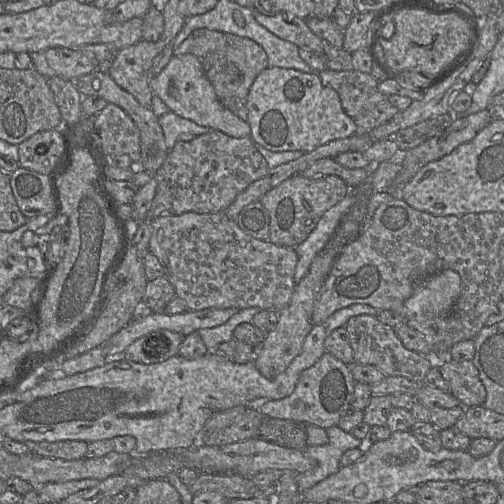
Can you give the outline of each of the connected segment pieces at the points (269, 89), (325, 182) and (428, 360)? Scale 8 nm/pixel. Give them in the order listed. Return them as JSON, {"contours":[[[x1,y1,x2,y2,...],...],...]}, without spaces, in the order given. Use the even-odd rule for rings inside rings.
{"contours":[[[264,69,249,90,247,109,250,137,255,143,273,152,308,153,357,132,354,119,344,112,337,92,324,86,319,75,295,69]],[[294,175,272,188,260,198,270,215,269,241,279,246,296,247,307,239,321,216,340,202,351,190,336,175,307,178]],[[368,314,353,316,345,328,348,331,350,345,353,349,354,362,361,365,373,365,380,369,386,377,400,376,424,384,428,371,435,364,431,356,407,349,395,330,379,321,375,316]]]}

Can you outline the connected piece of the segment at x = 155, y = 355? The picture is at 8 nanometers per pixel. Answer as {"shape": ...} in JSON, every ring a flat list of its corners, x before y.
{"shape":[[167,329,150,332,130,344,122,354,124,359,155,364,178,355,185,336]]}

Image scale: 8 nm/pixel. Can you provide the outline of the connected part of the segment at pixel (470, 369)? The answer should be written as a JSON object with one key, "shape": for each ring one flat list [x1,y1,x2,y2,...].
{"shape":[[447,358,436,364,442,377,449,385,450,393,459,400,463,407,469,408,483,405,486,399,486,390,472,361,455,361]]}

